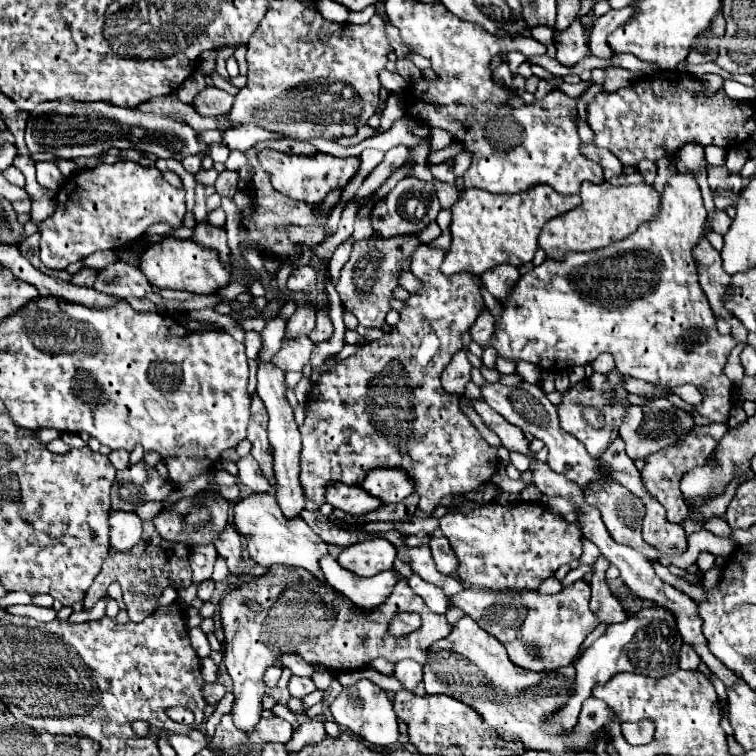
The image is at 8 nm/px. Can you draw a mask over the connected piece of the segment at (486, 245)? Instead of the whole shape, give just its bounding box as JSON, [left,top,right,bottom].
[441,184,579,276]

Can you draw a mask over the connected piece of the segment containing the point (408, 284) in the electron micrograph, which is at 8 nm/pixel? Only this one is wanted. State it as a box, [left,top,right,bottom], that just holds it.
[399,270,421,292]

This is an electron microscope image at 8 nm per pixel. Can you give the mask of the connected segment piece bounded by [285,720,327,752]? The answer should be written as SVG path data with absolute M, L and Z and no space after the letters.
M307 720L307 722L303 722L303 724L295 730L293 738L285 744L285 748L287 748L287 752L299 752L303 746L307 746L307 744L317 744L317 742L321 742L325 736L327 736L327 734L325 734L323 722L319 722L319 720Z

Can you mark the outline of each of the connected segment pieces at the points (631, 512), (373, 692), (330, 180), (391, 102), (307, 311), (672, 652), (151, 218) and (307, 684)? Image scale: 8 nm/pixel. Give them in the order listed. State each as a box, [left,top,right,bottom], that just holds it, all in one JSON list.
[[583,480,661,560],[329,678,399,746],[259,150,361,204],[377,96,405,132],[285,302,317,338],[543,606,681,736],[39,160,185,270],[289,676,315,698]]

